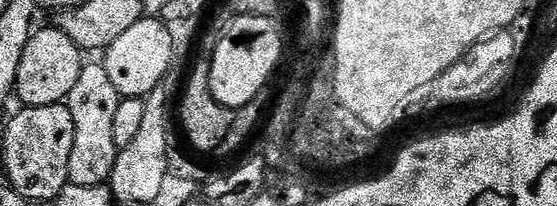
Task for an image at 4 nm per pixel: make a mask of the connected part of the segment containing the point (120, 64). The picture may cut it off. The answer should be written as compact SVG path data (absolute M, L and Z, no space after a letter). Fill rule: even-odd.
M146 18L135 22L131 30L123 33L116 42L104 49L103 63L111 83L122 98L144 98L154 92L169 68L174 67L173 36L170 25L160 19Z

